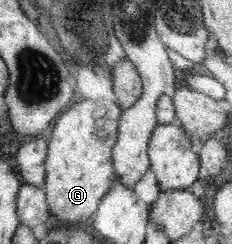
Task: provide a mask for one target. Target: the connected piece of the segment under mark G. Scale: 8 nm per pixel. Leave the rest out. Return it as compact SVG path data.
M83 99L56 117L47 143L43 188L50 215L77 226L98 209L102 197L116 181L112 148L117 141L119 107L111 101Z

